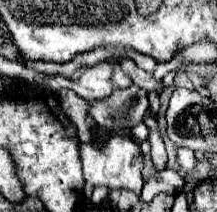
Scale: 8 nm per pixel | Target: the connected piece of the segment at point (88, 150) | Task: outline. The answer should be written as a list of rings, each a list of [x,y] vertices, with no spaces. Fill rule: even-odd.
[[[114,135],[104,147],[80,145],[80,159],[82,159],[84,179],[94,187],[104,185],[108,189],[130,189],[136,195],[140,195],[140,189],[144,185],[144,179],[142,179],[144,157],[142,157],[140,145],[134,139],[126,135]]]

